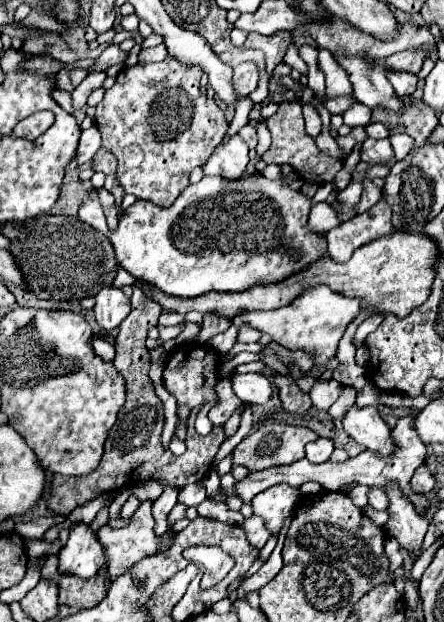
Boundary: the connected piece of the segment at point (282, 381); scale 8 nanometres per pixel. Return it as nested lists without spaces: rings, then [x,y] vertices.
[[[278,375],[274,383],[278,387],[278,395],[280,395],[280,401],[282,401],[282,407],[286,413],[298,413],[300,415],[306,409],[310,409],[310,405],[312,405],[310,397],[298,389],[294,379]]]

